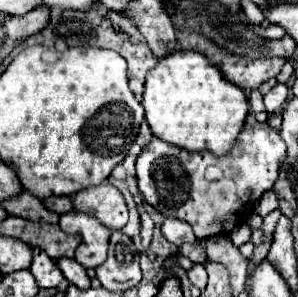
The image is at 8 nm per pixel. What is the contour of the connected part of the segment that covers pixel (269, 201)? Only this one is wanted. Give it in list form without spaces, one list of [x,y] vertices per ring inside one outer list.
[[[268,190],[258,202],[256,202],[256,208],[254,208],[254,212],[258,214],[258,216],[268,216],[270,212],[274,212],[278,208],[278,196],[276,196],[276,192],[274,190]]]

